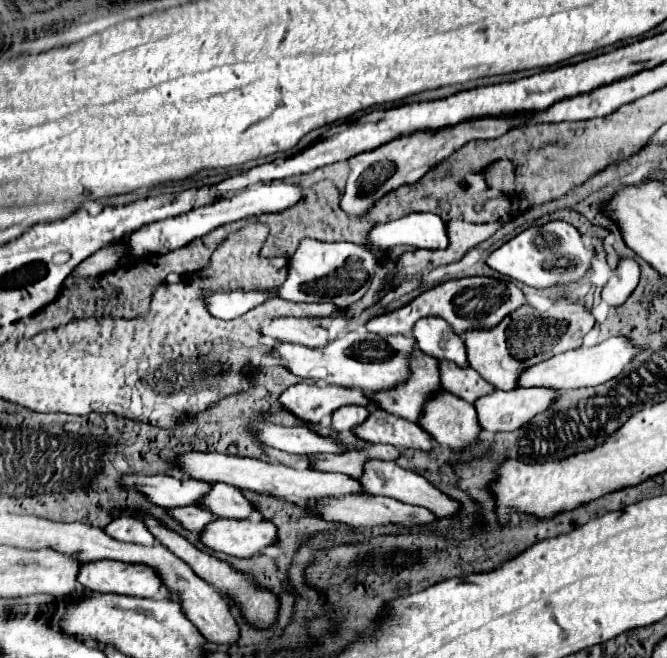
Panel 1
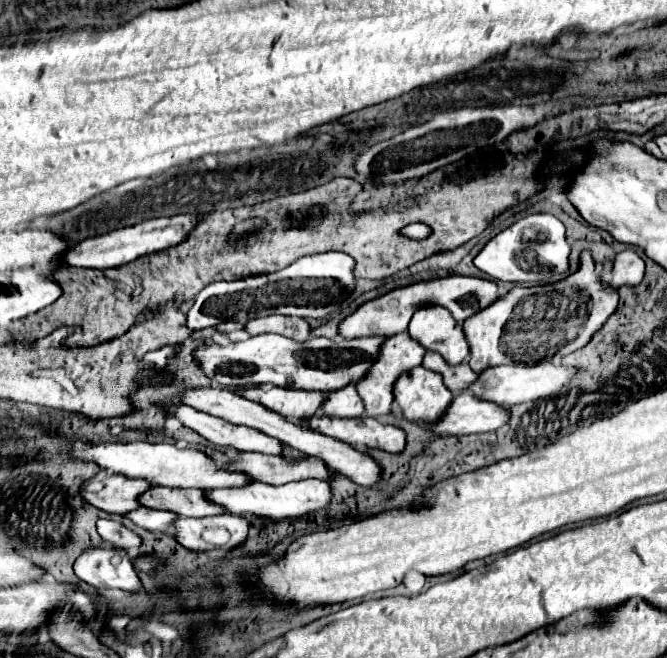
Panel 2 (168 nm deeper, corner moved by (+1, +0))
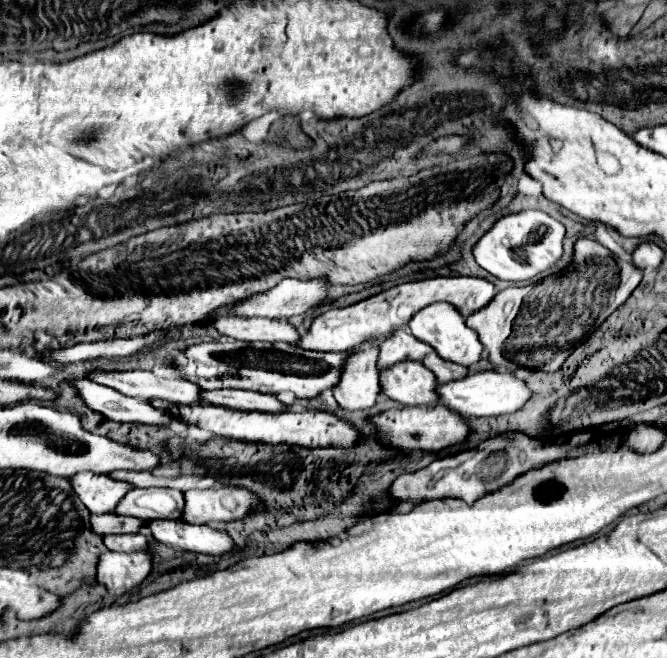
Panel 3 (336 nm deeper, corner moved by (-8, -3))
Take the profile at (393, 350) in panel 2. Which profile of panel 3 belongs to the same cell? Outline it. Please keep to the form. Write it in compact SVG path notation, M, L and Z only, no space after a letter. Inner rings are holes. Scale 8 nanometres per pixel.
M400 328L400 332L396 332L396 336L390 336L388 340L384 340L380 344L378 370L382 372L402 360L422 360L430 352L434 352L432 346L414 338L408 328Z

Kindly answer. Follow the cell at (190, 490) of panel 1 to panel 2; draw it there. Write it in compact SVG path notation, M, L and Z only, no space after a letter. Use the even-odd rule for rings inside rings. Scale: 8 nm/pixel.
M99 471L81 485L83 501L91 507L107 513L127 513L139 509L137 497L149 489L149 483L143 479L131 479L115 473Z

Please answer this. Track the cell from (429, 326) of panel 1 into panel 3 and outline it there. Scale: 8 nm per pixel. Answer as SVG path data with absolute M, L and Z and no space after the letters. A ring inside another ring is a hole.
M432 304L428 308L422 308L410 320L408 326L410 326L410 332L418 340L430 344L444 360L450 360L450 362L456 362L456 364L462 364L462 366L470 366L476 360L480 360L482 344L480 344L476 332L466 326L464 316L460 316L460 312L456 312L456 308L452 308L450 304Z

